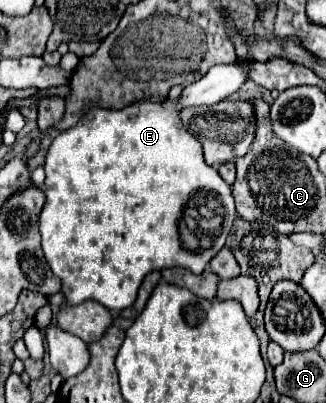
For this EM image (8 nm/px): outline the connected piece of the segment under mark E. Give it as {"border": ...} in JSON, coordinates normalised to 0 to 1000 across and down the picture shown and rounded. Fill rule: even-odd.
{"border":[[[727,154],[690,159],[690,164],[653,164],[617,199],[561,218],[561,233],[537,248],[531,243],[506,243],[482,253],[439,248],[439,253],[408,253],[396,263],[377,263],[365,273],[273,263],[224,318],[169,337],[138,392],[144,501],[120,536],[120,576],[132,586],[126,605],[132,605],[138,640],[163,680],[181,685],[193,700],[193,730],[206,739],[206,754],[236,759],[261,744],[291,744],[328,769],[396,764],[414,749],[433,695],[463,670],[567,660],[592,680],[604,680],[604,675],[623,675],[641,645],[690,610],[690,596],[709,576],[709,561],[727,531],[709,462],[672,437],[660,417],[629,407],[617,352],[604,352],[561,318],[555,298],[543,298],[543,283],[567,263],[660,258],[690,248],[721,223],[733,223],[733,213],[758,199],[745,179],[752,179],[752,159],[733,164]],[[586,501],[604,501],[604,506],[629,501],[629,536],[617,531],[617,516],[604,516],[604,506],[586,506]]]}

